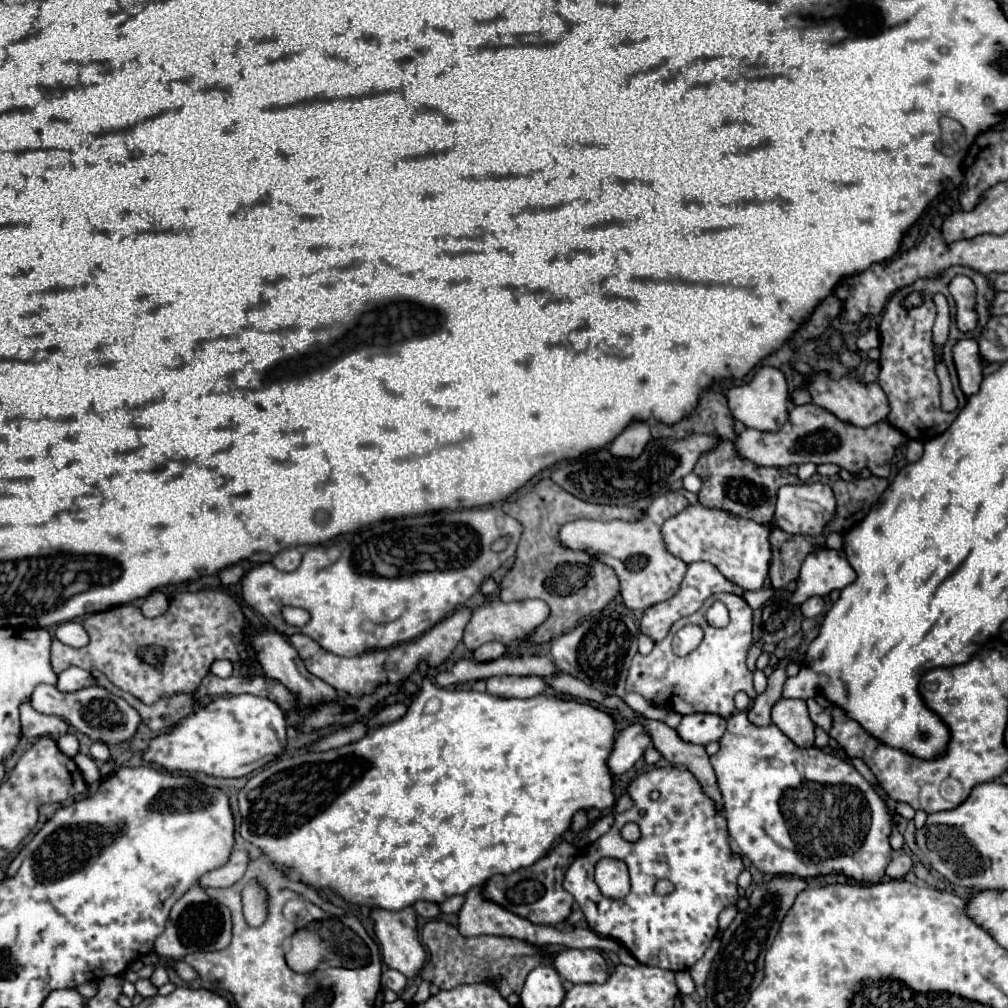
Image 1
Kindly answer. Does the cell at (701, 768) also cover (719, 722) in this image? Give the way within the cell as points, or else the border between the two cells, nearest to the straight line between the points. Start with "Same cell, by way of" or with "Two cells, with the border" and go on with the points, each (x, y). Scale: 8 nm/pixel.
Two cells, with the border (676, 729), (676, 732), (685, 741), (688, 741), (689, 743), (696, 743), (699, 745), (706, 746)

